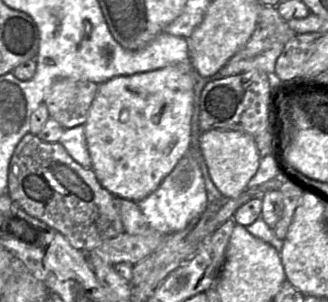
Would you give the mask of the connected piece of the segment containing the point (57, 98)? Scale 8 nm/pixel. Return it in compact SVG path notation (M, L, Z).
M56 80L45 99L50 117L65 129L85 124L98 88L99 84L87 80Z

